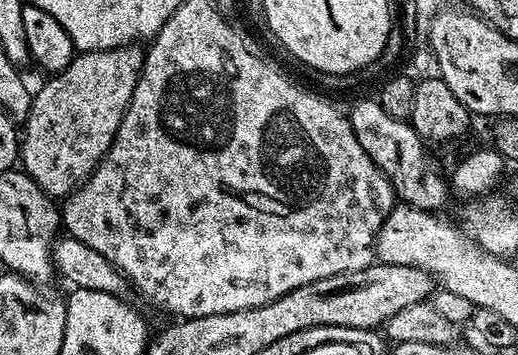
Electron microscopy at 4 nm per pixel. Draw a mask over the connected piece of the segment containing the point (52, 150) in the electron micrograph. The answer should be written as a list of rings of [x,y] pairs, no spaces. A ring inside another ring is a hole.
[[[140,46],[81,52],[73,56],[66,70],[49,75],[48,81],[35,89],[32,108],[22,124],[18,160],[46,195],[71,196],[104,159],[144,69],[145,55]]]

